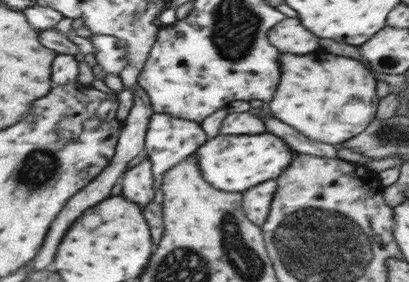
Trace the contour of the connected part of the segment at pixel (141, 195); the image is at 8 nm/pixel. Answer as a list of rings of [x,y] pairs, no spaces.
[[[150,158],[143,159],[138,165],[131,167],[121,179],[122,195],[131,202],[147,206],[156,198],[155,175]]]

